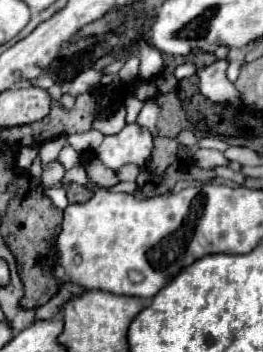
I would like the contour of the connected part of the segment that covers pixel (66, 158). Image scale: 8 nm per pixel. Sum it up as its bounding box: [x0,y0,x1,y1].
[59,146,79,170]

